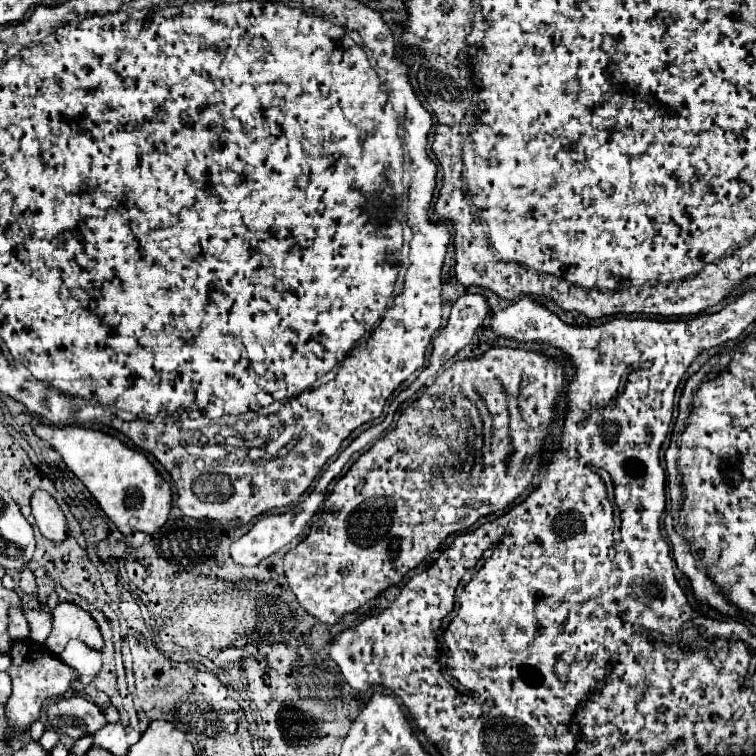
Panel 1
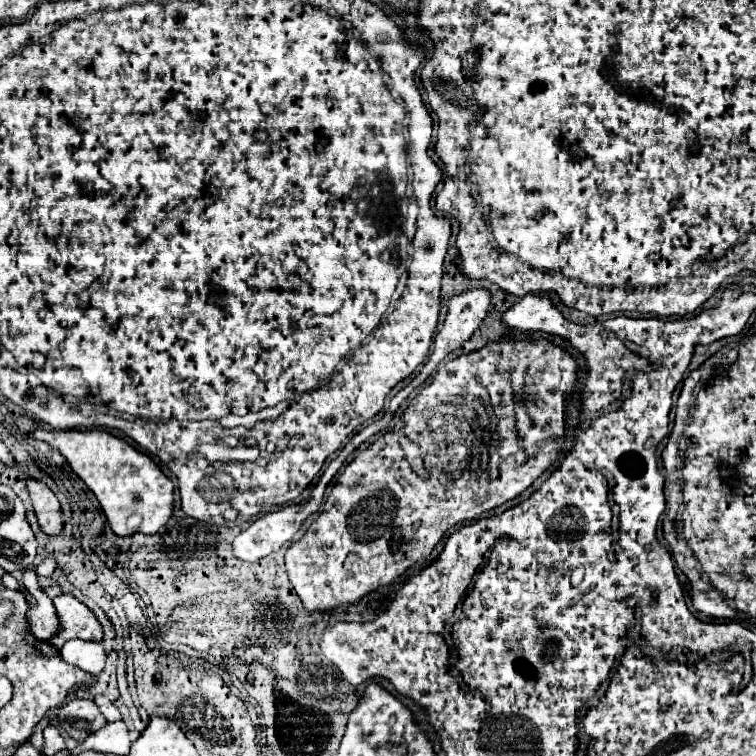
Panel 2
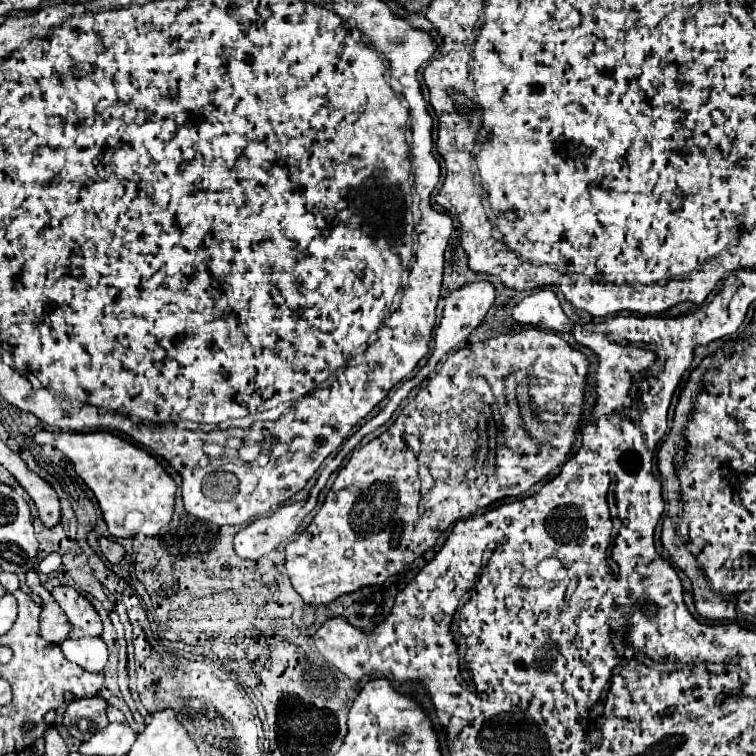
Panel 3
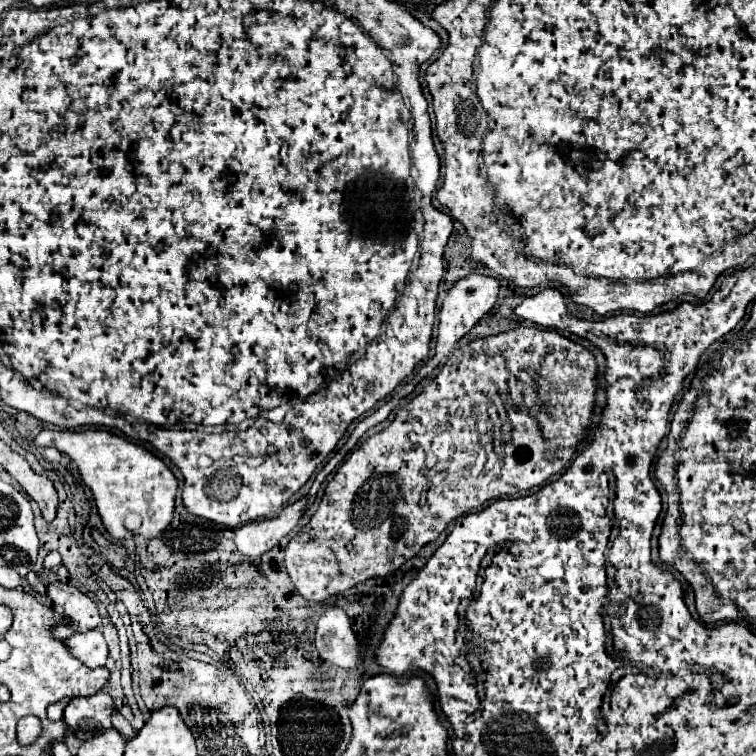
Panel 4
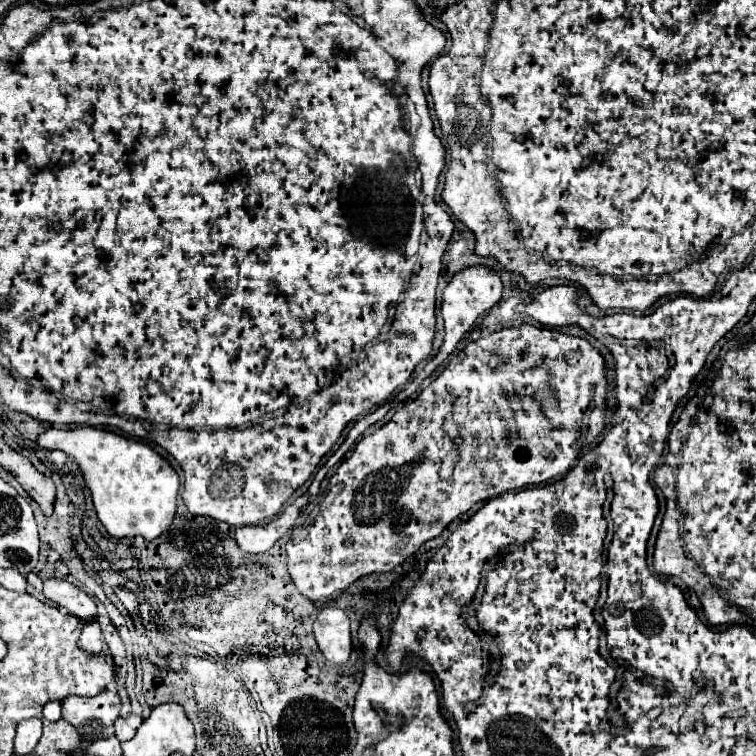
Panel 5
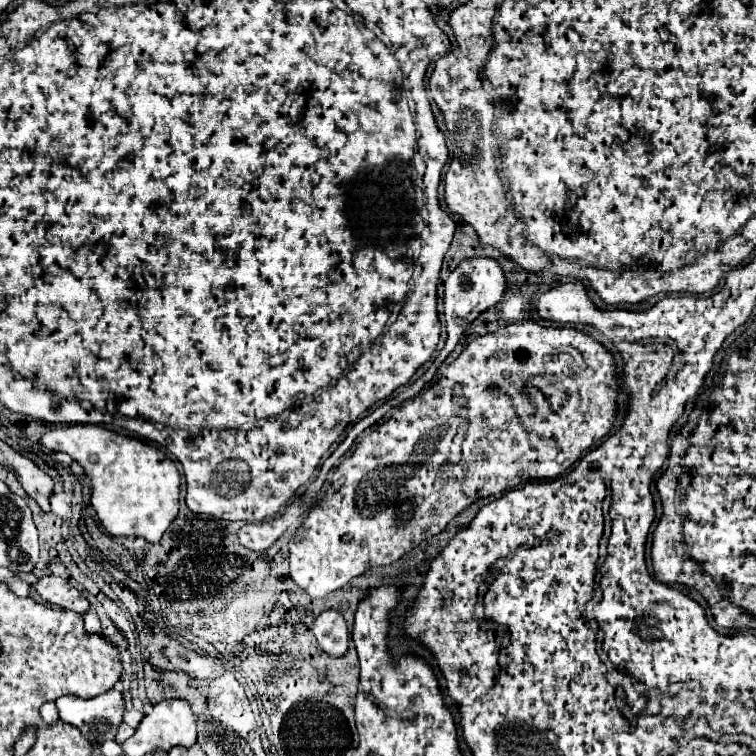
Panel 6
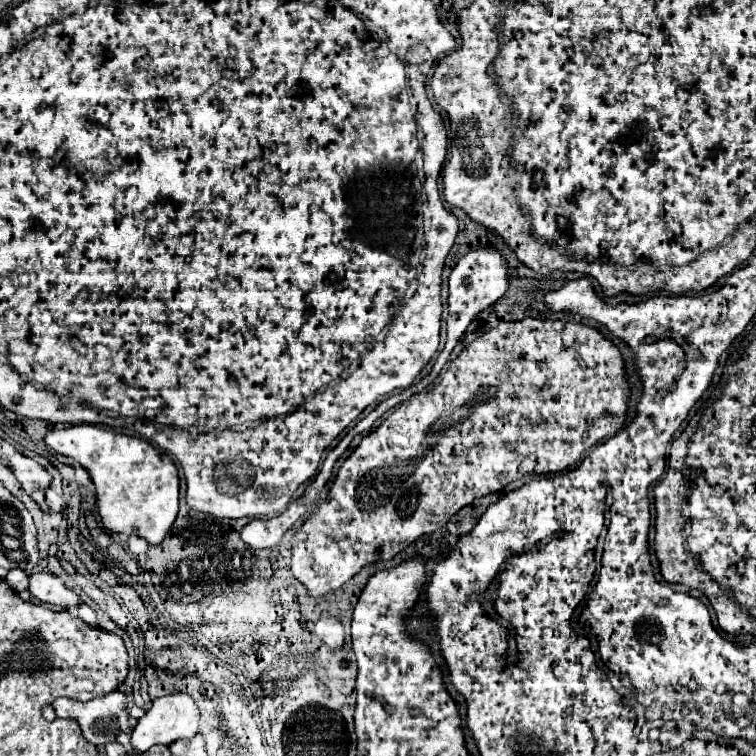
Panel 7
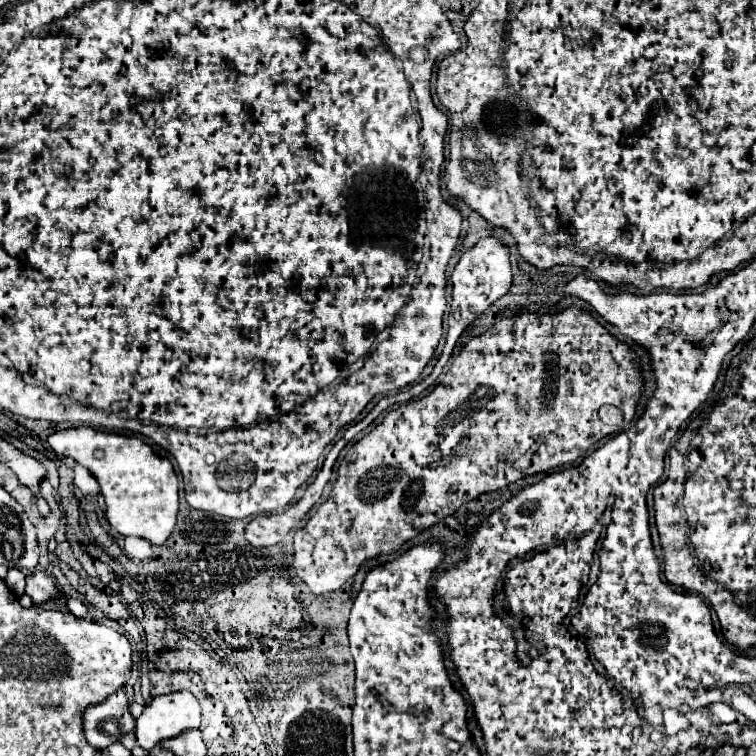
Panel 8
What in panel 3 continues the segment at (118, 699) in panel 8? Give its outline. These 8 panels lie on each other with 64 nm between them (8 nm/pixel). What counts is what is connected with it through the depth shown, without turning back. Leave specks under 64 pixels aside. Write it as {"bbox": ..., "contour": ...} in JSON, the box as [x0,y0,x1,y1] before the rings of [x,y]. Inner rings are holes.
{"bbox":[62,696,108,742],"contour":[[[98,696],[76,698],[66,706],[62,724],[70,736],[84,742],[92,734],[96,734],[96,730],[102,730],[108,726],[106,706],[108,706],[108,702],[104,698],[98,698]]]}

